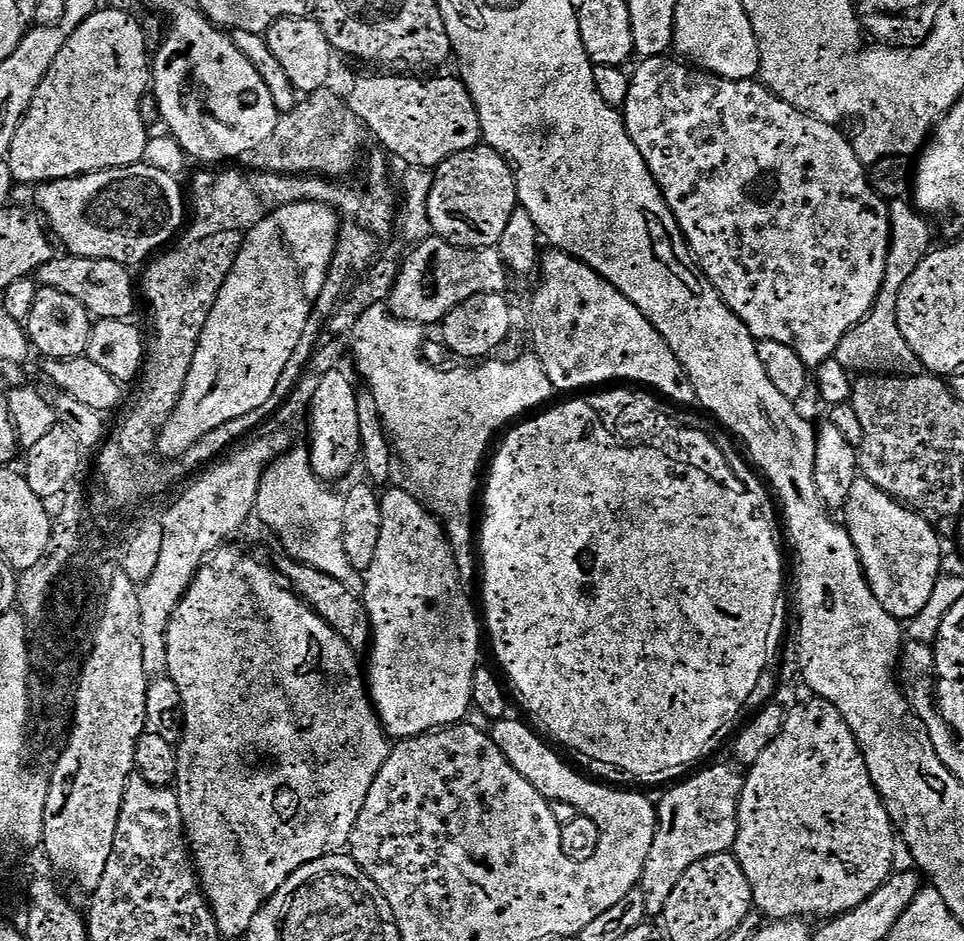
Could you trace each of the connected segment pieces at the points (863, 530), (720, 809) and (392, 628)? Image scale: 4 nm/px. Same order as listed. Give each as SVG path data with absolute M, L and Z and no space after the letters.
M863 478L854 482L842 515L868 576L868 585L874 590L874 598L882 602L886 614L895 620L913 620L930 602L936 580L942 575L937 529L911 508L892 500L878 490L878 486Z
M735 763L732 764L712 764L702 769L697 776L674 785L661 798L660 804L658 800L656 839L660 842L677 840L684 844L684 852L656 850L648 857L643 869L642 895L644 910L649 917L663 917L664 907L678 878L694 861L701 860L703 856L715 856L718 852L735 849L736 835L740 830L740 795L746 776Z
M392 488L380 496L380 509L382 526L378 550L374 554L374 562L368 567L362 593L374 633L370 652L372 665L369 668L367 665L366 683L385 732L401 741L459 724L467 717L464 715L468 708L470 712L473 707L474 674L481 663L482 624L477 609L476 612L472 609L471 598L464 593L465 581L456 564L456 554L448 540L448 533L444 531L443 523L425 507L421 497Z

